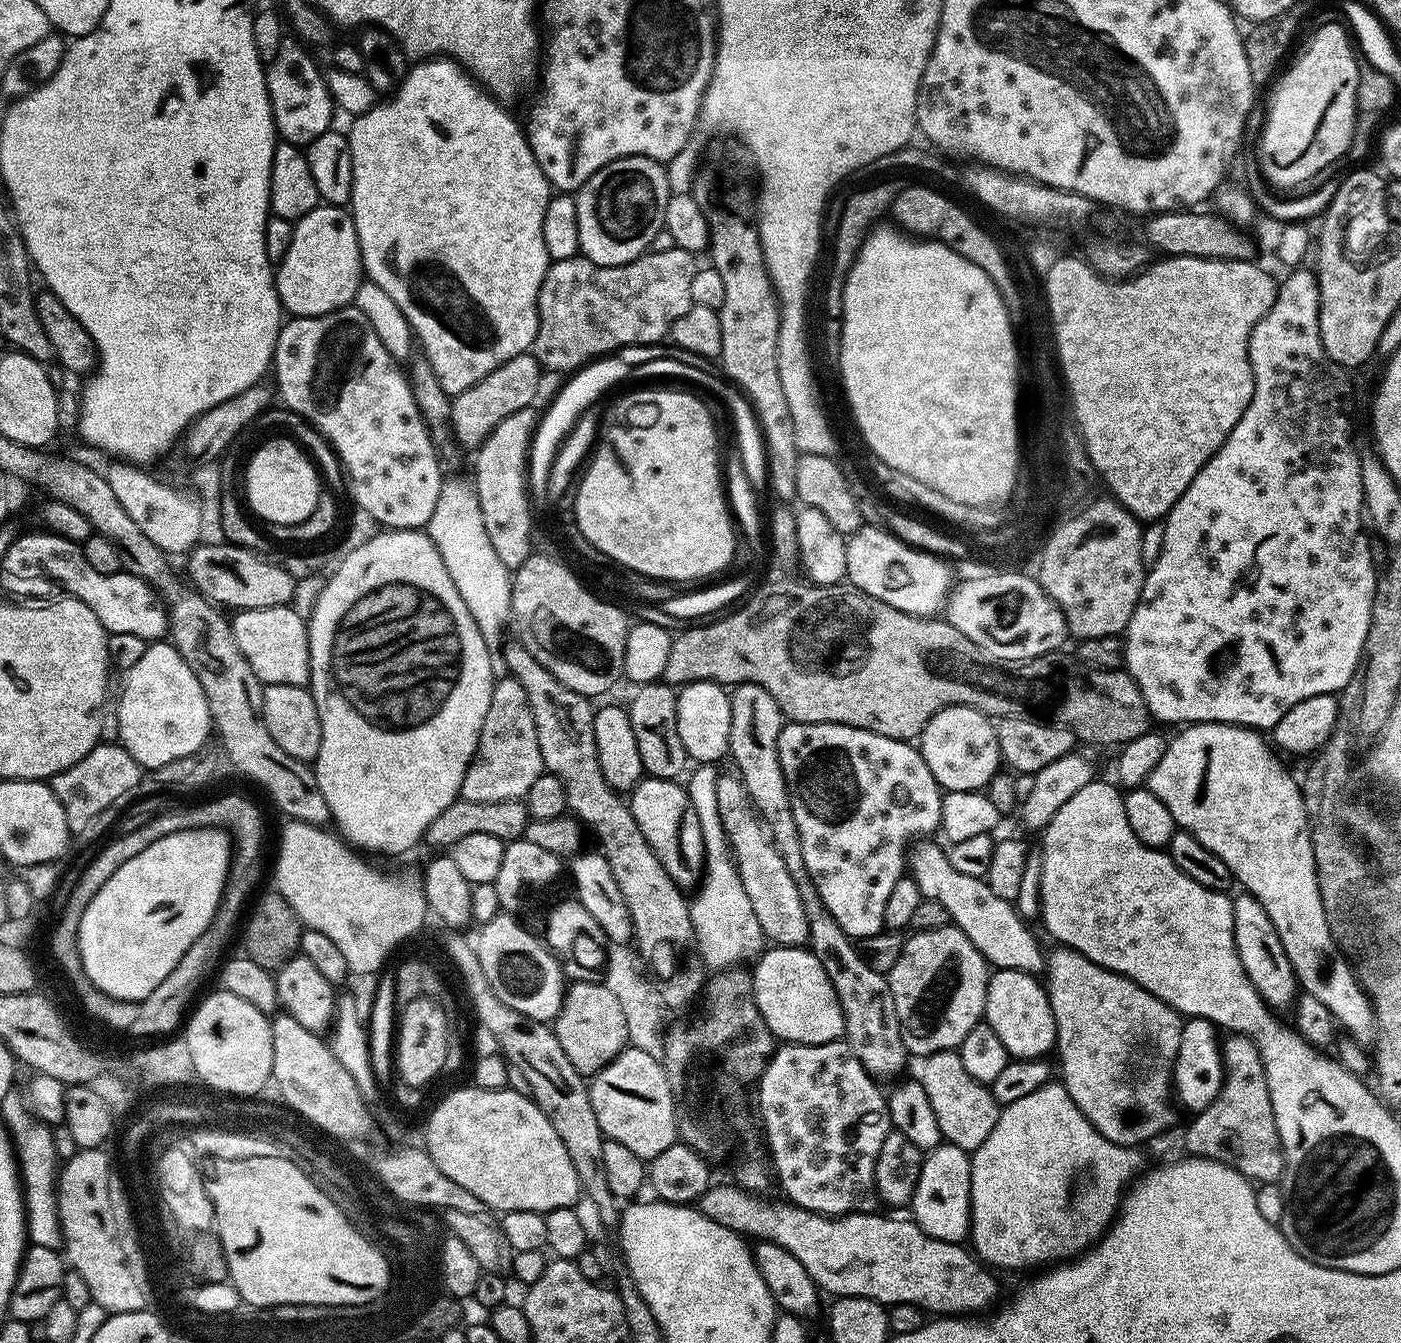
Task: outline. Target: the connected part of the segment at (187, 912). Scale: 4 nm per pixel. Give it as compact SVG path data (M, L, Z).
M223 827L184 829L160 838L147 846L146 850L142 850L140 854L134 854L134 858L130 858L130 862L118 866L118 870L114 870L114 874L110 874L110 878L106 878L106 886L102 886L102 890L98 890L98 894L94 894L94 898L90 898L90 902L81 914L81 925L78 926L77 944L82 966L93 986L112 999L145 1000L164 981L166 974L170 974L170 970L174 970L174 966L178 966L178 962L182 962L182 954L186 954L186 950L190 950L190 946L194 946L194 942L198 942L198 938L206 930L206 926L210 926L220 905L224 884L228 880L228 868L232 865L233 851L233 837Z

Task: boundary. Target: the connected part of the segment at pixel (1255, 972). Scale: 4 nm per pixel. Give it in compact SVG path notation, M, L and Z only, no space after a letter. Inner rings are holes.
M1240 894L1232 900L1232 913L1238 958L1242 958L1250 982L1254 982L1269 1009L1281 1010L1288 1003L1289 1007L1298 996L1296 975L1290 966L1290 958L1286 958L1286 950L1282 950L1282 938L1278 938L1278 930L1274 930L1274 922L1270 922L1270 914L1262 910L1262 902L1247 894Z

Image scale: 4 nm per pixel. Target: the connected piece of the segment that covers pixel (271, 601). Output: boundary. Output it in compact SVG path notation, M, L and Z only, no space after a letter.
M227 542L219 543L201 543L186 556L188 576L196 587L193 589L205 600L225 609L232 608L231 610L278 608L293 603L294 579L279 563L259 560L257 553L247 548L238 548Z

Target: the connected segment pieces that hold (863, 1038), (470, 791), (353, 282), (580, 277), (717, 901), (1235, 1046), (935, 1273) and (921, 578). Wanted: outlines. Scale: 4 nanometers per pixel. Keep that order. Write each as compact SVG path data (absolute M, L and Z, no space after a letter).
M737 684L731 689L732 717L730 718L730 742L728 743L728 756L736 763L735 771L741 782L746 786L748 797L752 800L752 806L756 809L764 826L772 837L772 845L778 850L786 870L790 870L790 878L794 878L794 886L798 886L798 894L802 898L802 906L806 910L806 922L808 923L807 947L818 958L818 962L824 964L826 978L834 986L838 994L838 1002L842 1006L844 1015L844 1036L846 1043L852 1048L852 1052L862 1062L862 1066L868 1071L869 1076L877 1081L884 1082L887 1076L899 1077L904 1063L910 1060L910 1054L902 1042L902 1030L898 1022L898 1012L894 1010L894 994L890 994L887 975L878 970L870 970L870 966L862 957L860 949L854 943L853 937L848 936L838 922L826 910L822 898L818 898L818 890L810 878L810 874L804 865L802 858L802 842L798 834L798 822L794 822L794 812L788 794L788 783L782 770L782 762L778 758L778 734L784 729L786 717L780 711L778 702L762 686L757 684Z
M503 679L493 683L490 710L486 710L486 722L482 722L476 752L462 778L460 796L470 802L523 800L530 786L546 772L526 690L514 679Z
M321 206L295 221L290 250L278 261L274 275L281 309L293 317L321 316L349 307L362 282L358 234L351 215L340 206Z
M674 247L670 250L662 250L661 252L653 252L651 250L639 256L636 260L631 260L629 264L619 264L613 268L603 268L600 264L595 264L586 259L582 254L571 256L569 260L554 260L549 263L548 273L540 287L538 294L538 318L540 325L538 326L538 334L536 340L531 346L531 353L536 357L536 361L540 363L541 369L552 372L564 372L563 374L571 374L597 360L600 357L607 357L609 354L616 354L622 348L628 348L632 345L656 345L661 343L671 333L674 322L678 322L678 318L682 318L682 314L686 314L686 310L692 308L692 299L690 298L690 286L692 285L694 274L698 267L697 257L691 252Z
M696 764L691 772L687 777L686 787L689 798L694 802L704 839L702 879L695 889L696 897L693 895L690 900L692 925L701 960L709 969L727 970L743 965L743 960L755 961L765 947L766 937L762 926L758 926L754 906L750 906L746 886L742 886L742 878L728 847L728 835L724 833L722 818L718 814L718 778L721 773L716 764Z
M1232 1034L1223 1041L1224 1084L1218 1098L1206 1106L1206 1110L1191 1117L1192 1125L1184 1136L1184 1144L1191 1155L1201 1156L1207 1160L1217 1160L1219 1164L1228 1164L1234 1170L1248 1177L1253 1182L1259 1180L1279 1181L1284 1174L1284 1149L1280 1147L1280 1135L1276 1125L1274 1106L1270 1102L1270 1086L1258 1046L1249 1036Z
M716 1182L701 1194L698 1207L702 1214L706 1214L706 1218L710 1218L710 1222L718 1222L718 1226L726 1226L726 1230L734 1230L745 1238L756 1236L757 1241L769 1240L782 1246L782 1250L790 1250L790 1254L794 1254L794 1258L806 1266L806 1274L821 1293L828 1295L829 1292L832 1298L857 1296L876 1300L885 1306L913 1304L916 1308L936 1312L932 1314L940 1318L964 1318L969 1314L987 1313L1000 1296L1000 1284L991 1276L993 1273L969 1249L968 1253L963 1243L951 1244L930 1238L930 1234L922 1231L911 1218L895 1220L892 1216L880 1216L877 1211L823 1216L791 1202L779 1204L776 1200L764 1199L768 1198L747 1192L734 1182Z
M861 527L859 532L851 533L846 540L847 583L861 588L866 594L894 606L894 610L911 616L935 617L936 612L949 603L954 588L952 572L948 569L947 559L930 552L921 552L903 544L897 536L883 527Z

